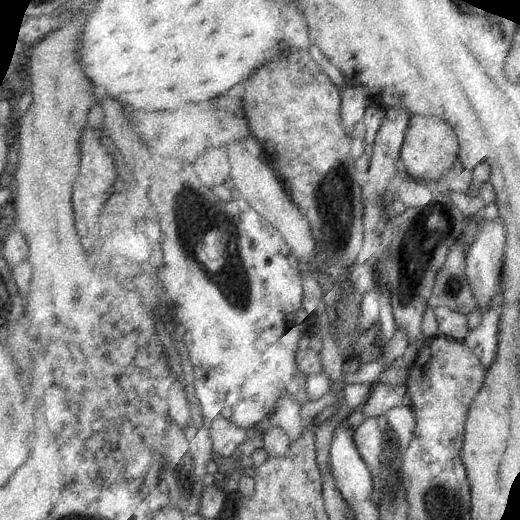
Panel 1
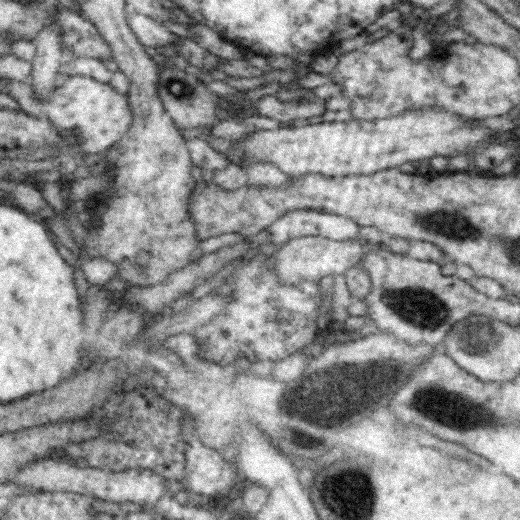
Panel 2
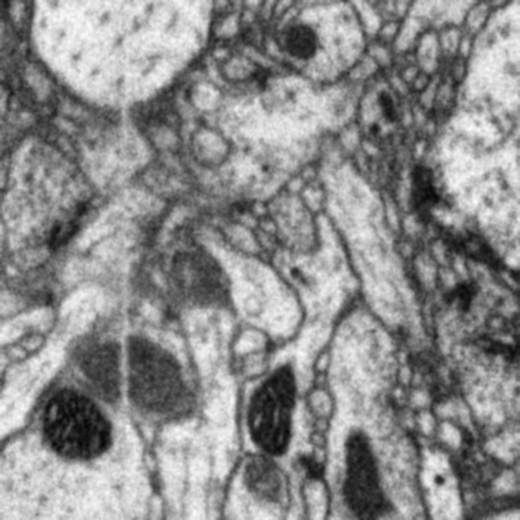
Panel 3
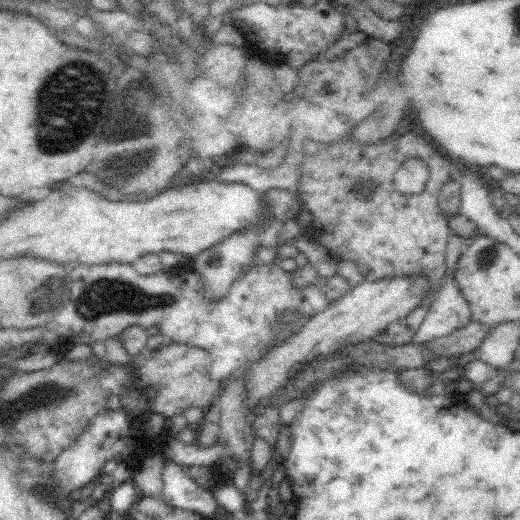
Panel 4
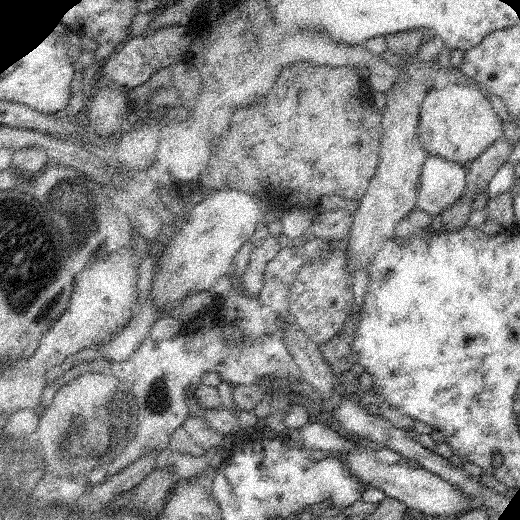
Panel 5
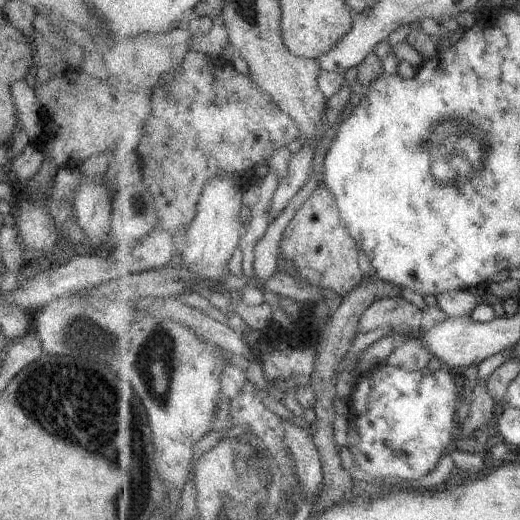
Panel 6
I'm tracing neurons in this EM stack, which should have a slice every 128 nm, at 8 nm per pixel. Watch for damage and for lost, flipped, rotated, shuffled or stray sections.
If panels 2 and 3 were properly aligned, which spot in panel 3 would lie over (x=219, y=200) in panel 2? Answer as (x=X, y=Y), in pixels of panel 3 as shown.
(x=300, y=200)

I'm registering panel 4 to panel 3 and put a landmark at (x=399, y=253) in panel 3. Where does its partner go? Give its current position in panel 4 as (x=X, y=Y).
(x=292, y=396)

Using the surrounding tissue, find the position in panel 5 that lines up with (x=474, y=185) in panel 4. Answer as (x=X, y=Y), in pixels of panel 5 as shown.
(x=381, y=68)

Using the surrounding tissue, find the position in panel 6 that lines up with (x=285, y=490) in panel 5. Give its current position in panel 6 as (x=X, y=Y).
(x=431, y=416)

